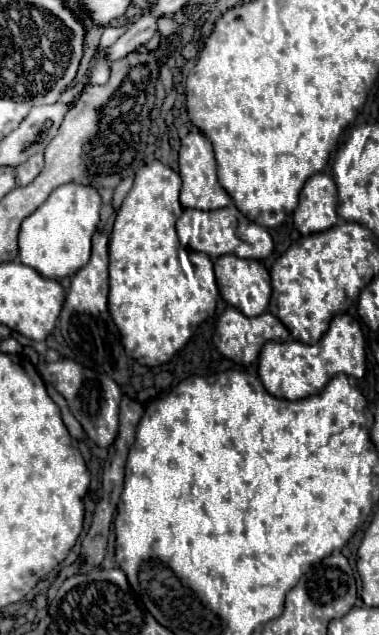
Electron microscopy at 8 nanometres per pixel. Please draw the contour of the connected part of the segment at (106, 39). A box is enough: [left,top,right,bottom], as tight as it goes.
[99,19,134,50]

